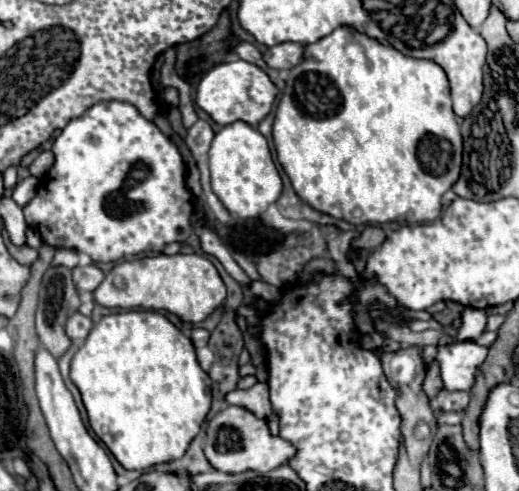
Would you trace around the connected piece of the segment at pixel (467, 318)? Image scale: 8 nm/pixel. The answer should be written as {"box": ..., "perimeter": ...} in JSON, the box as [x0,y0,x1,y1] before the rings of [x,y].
{"box":[456,307,488,341],"perimeter":[[[466,307],[462,313],[462,327],[460,327],[456,339],[458,341],[476,341],[484,333],[486,321],[488,321],[486,311]]]}

